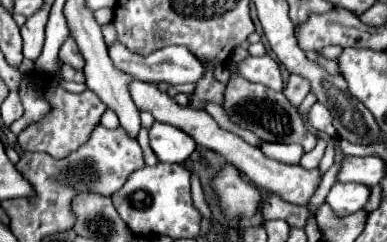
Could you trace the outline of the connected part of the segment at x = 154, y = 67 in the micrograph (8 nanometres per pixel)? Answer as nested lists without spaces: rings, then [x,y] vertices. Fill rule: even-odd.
[[[114,41],[112,45],[108,45],[108,55],[114,63],[116,69],[120,69],[122,73],[132,75],[134,79],[140,81],[148,81],[148,83],[170,83],[170,85],[178,85],[178,83],[196,83],[196,79],[200,79],[200,75],[204,75],[204,67],[200,65],[198,59],[194,59],[194,55],[182,47],[182,45],[172,45],[172,47],[164,47],[160,51],[154,51],[148,57],[136,55],[132,51],[128,51],[120,41]]]

